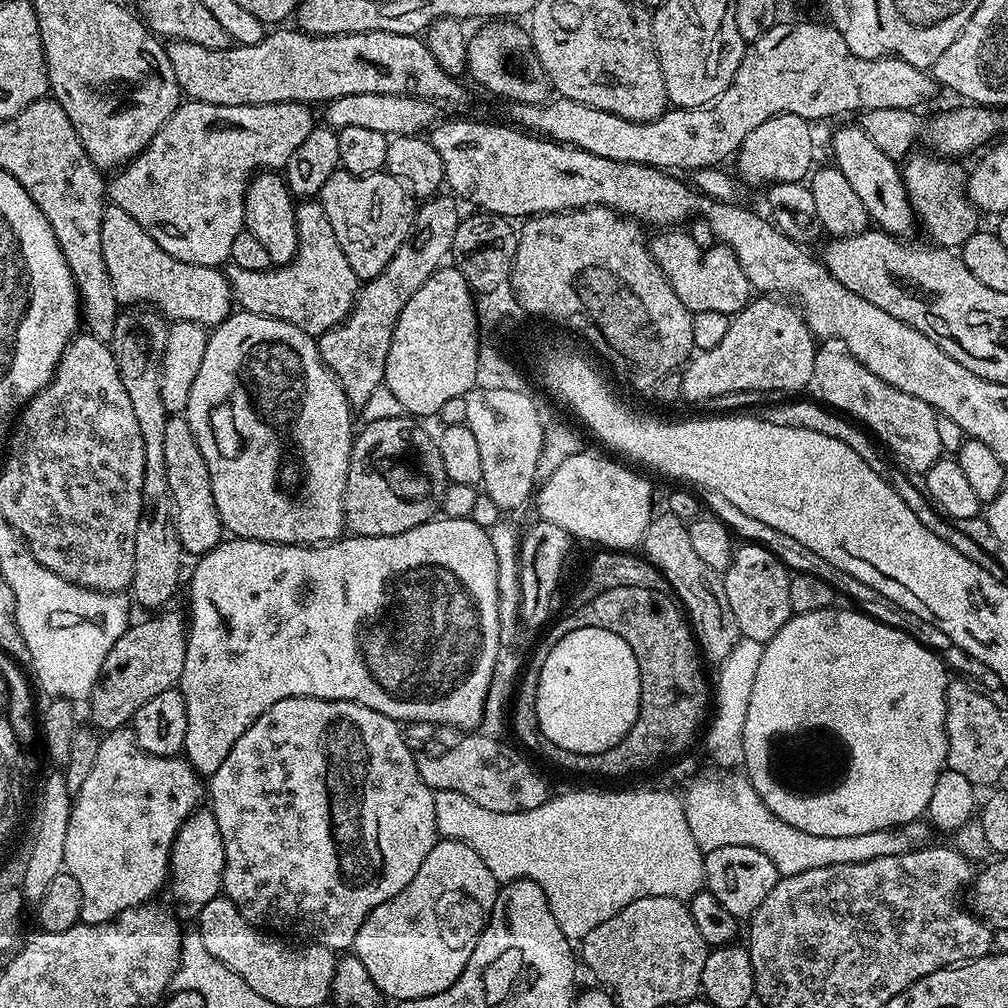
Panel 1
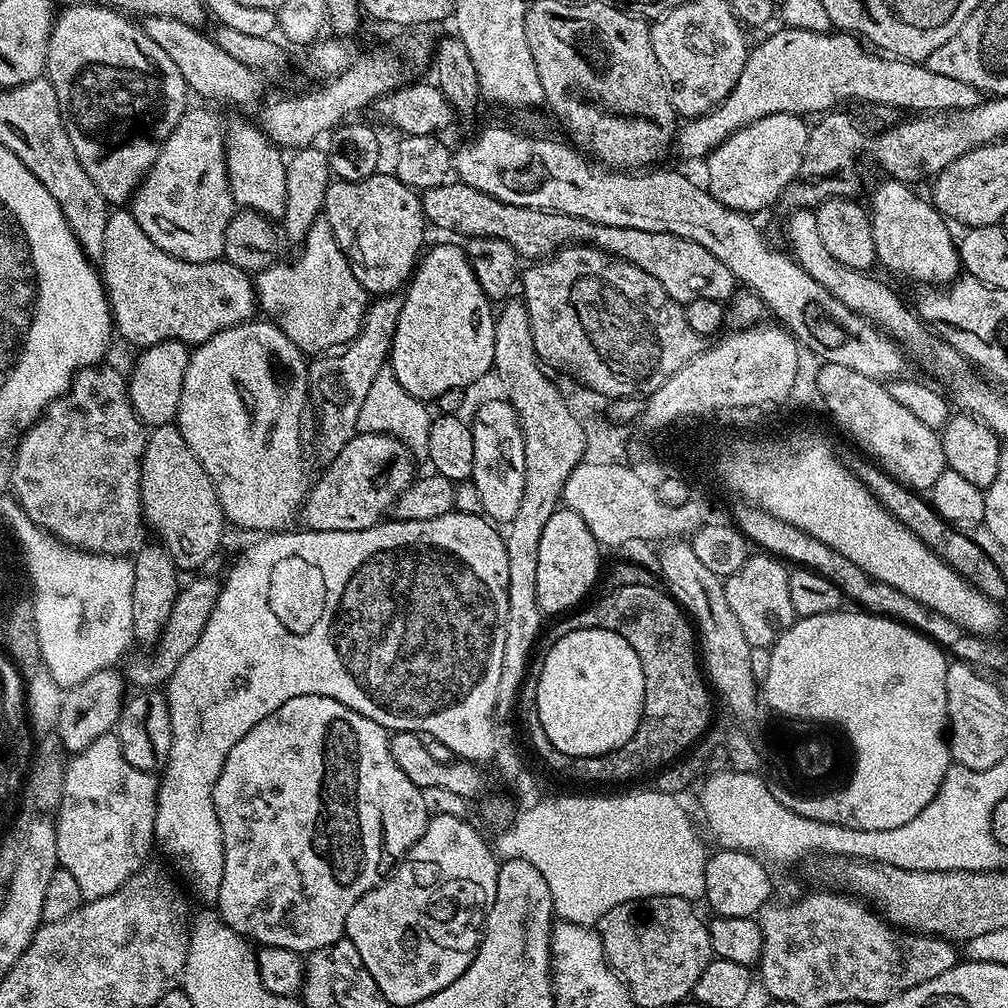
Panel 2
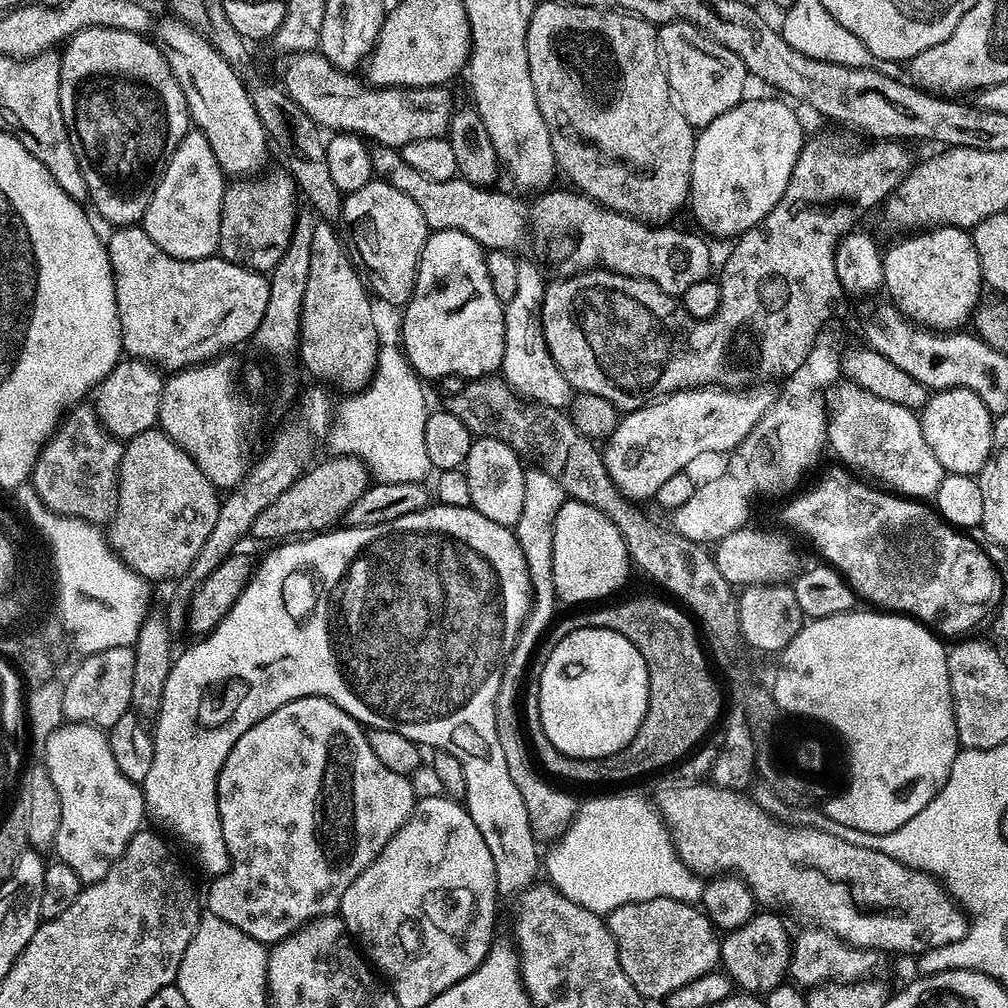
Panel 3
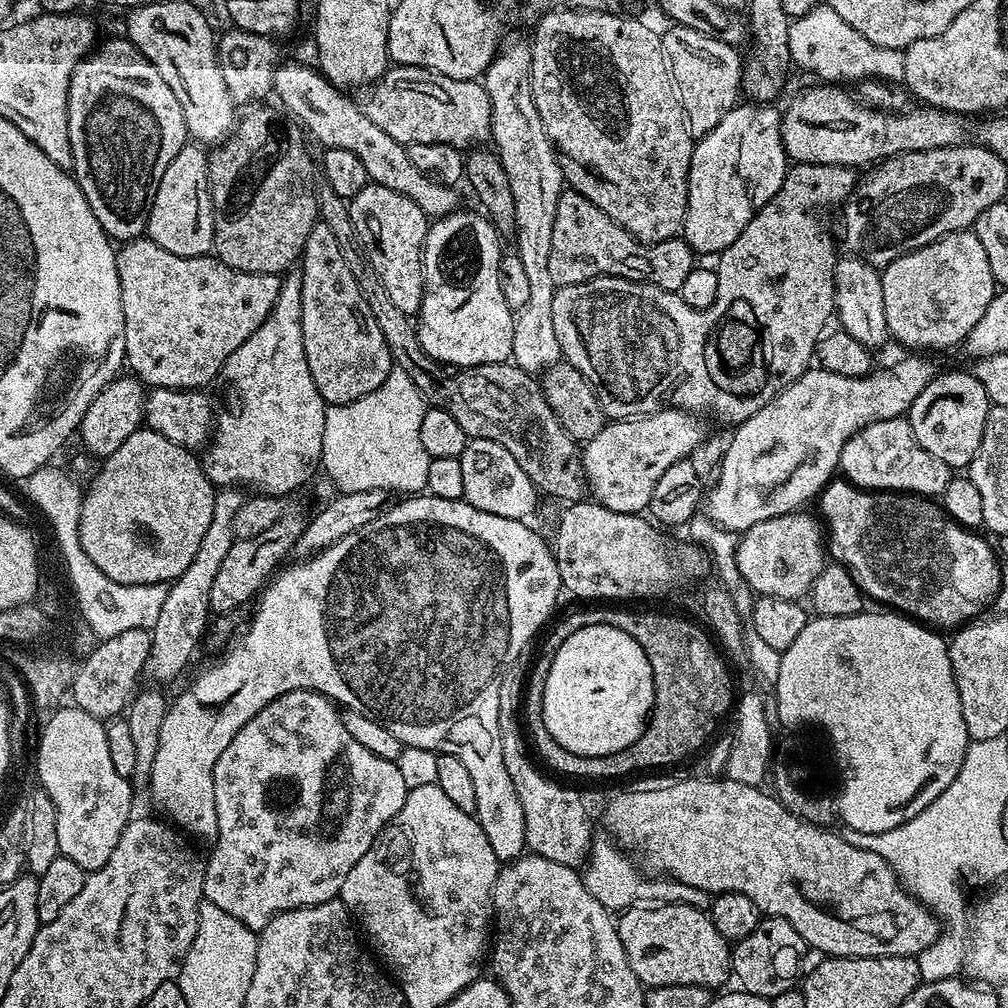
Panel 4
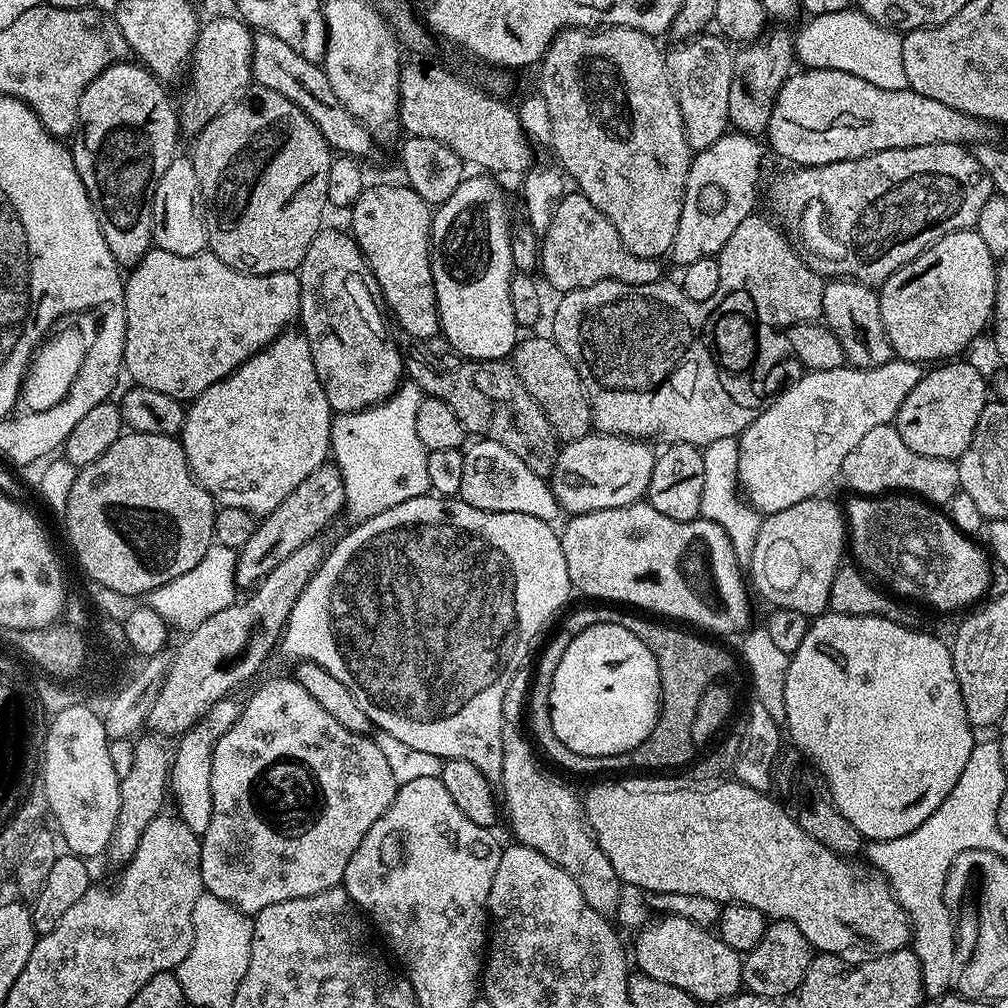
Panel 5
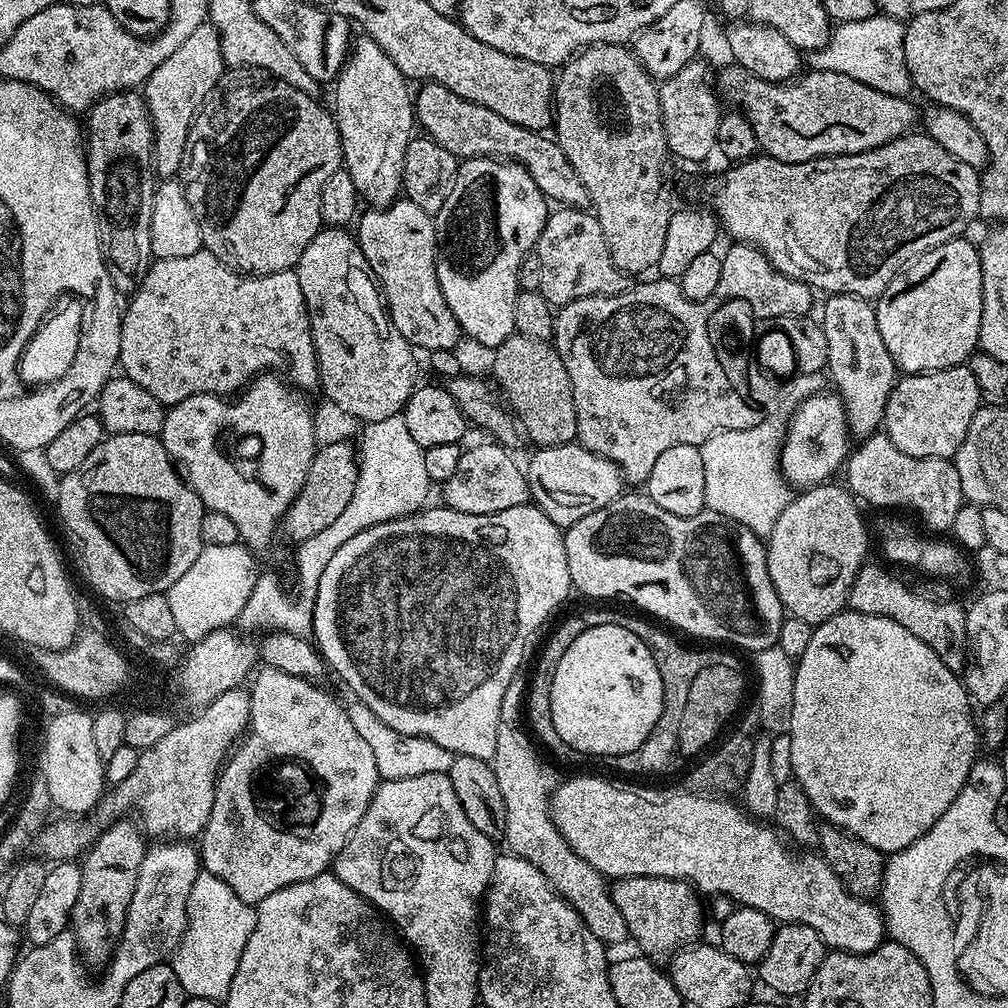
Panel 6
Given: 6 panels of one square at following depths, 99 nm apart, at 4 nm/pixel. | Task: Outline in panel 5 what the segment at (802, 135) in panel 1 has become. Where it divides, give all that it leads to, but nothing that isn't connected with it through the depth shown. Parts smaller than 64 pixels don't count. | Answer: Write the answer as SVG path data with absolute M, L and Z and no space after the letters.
M729 131L714 146L695 153L686 174L686 190L682 202L682 218L678 218L678 234L674 234L670 260L677 266L698 262L698 258L716 256L730 242L742 218L753 215L756 183L764 168L761 141L744 132Z

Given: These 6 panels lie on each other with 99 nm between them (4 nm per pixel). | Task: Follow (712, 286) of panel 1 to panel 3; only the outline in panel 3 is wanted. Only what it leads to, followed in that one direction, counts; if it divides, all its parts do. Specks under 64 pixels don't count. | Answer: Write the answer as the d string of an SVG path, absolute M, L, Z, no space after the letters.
M376 146L372 148L372 170L381 180L387 180L406 198L411 198L418 210L422 210L422 218L426 218L429 229L432 230L462 230L462 234L470 234L474 242L478 242L485 250L503 248L505 250L515 249L515 244L524 236L524 227L532 231L532 252L531 255L542 265L545 273L556 278L567 278L576 276L580 272L590 272L594 268L605 268L608 272L617 272L630 278L649 280L654 282L668 296L679 298L683 292L690 290L690 286L701 284L703 280L709 279L712 272L712 252L708 249L709 241L703 235L695 236L692 232L679 232L672 226L653 226L644 223L642 220L635 220L632 216L624 216L620 212L613 212L612 209L597 204L589 196L579 191L552 192L545 191L537 195L536 200L528 208L528 220L523 216L524 208L512 196L504 192L479 188L463 178L438 182L426 178L410 162L401 158L399 151L394 148Z

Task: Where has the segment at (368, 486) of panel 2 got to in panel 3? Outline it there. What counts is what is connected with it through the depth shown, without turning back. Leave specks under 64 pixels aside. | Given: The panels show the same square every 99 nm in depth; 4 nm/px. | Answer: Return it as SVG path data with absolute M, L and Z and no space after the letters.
M335 454L324 460L313 463L290 486L290 490L282 490L266 510L262 510L252 526L251 535L268 542L280 542L285 538L300 538L305 534L319 534L335 529L343 521L344 516L354 506L358 498L368 488L370 473L364 461L356 456L337 456Z

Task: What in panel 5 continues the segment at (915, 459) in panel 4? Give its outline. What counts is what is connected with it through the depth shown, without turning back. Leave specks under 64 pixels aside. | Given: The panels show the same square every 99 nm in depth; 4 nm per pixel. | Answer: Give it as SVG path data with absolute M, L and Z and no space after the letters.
M892 424L870 430L870 434L864 435L862 442L858 442L858 446L846 454L842 480L856 494L911 494L937 506L947 506L960 491L958 470L953 461L930 458L910 450L910 446L902 442L898 430Z

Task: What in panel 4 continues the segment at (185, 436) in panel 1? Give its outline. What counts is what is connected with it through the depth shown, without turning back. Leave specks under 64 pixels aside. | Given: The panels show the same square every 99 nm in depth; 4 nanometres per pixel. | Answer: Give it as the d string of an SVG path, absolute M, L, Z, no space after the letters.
M141 426L114 454L103 457L100 469L80 501L82 548L107 578L124 584L168 584L194 562L202 538L214 518L217 489L206 478L204 465L189 449L162 438L153 428Z

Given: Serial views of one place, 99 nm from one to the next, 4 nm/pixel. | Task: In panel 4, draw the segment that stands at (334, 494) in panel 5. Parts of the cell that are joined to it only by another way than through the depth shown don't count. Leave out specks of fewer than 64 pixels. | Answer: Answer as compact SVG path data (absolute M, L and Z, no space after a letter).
M286 514L278 522L274 522L274 526L262 530L262 534L254 538L233 539L230 550L226 553L226 559L222 561L222 566L218 569L218 574L214 574L214 586L210 590L210 602L208 603L209 609L213 613L220 612L216 614L232 614L228 612L242 607L243 604L251 605L259 597L265 585L269 583L273 573L285 563L283 560L293 555L292 547L294 542L298 542L305 523L305 517Z

